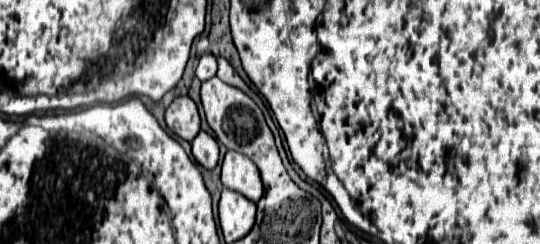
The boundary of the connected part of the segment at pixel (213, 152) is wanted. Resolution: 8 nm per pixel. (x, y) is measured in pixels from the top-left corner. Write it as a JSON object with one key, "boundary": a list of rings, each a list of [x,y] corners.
{"boundary":[[[199,132],[197,138],[191,142],[193,146],[193,156],[195,160],[207,168],[207,170],[213,170],[219,162],[219,144],[213,136],[209,136],[207,132]]]}

